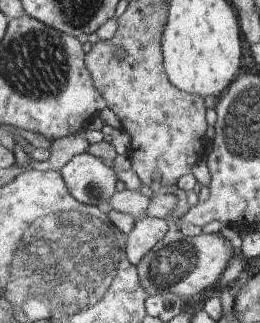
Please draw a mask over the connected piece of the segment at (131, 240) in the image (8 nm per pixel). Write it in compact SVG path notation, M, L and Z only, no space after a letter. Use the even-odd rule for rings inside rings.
M144 216L137 220L134 229L126 237L126 250L130 263L140 265L170 226L171 224L164 218Z

